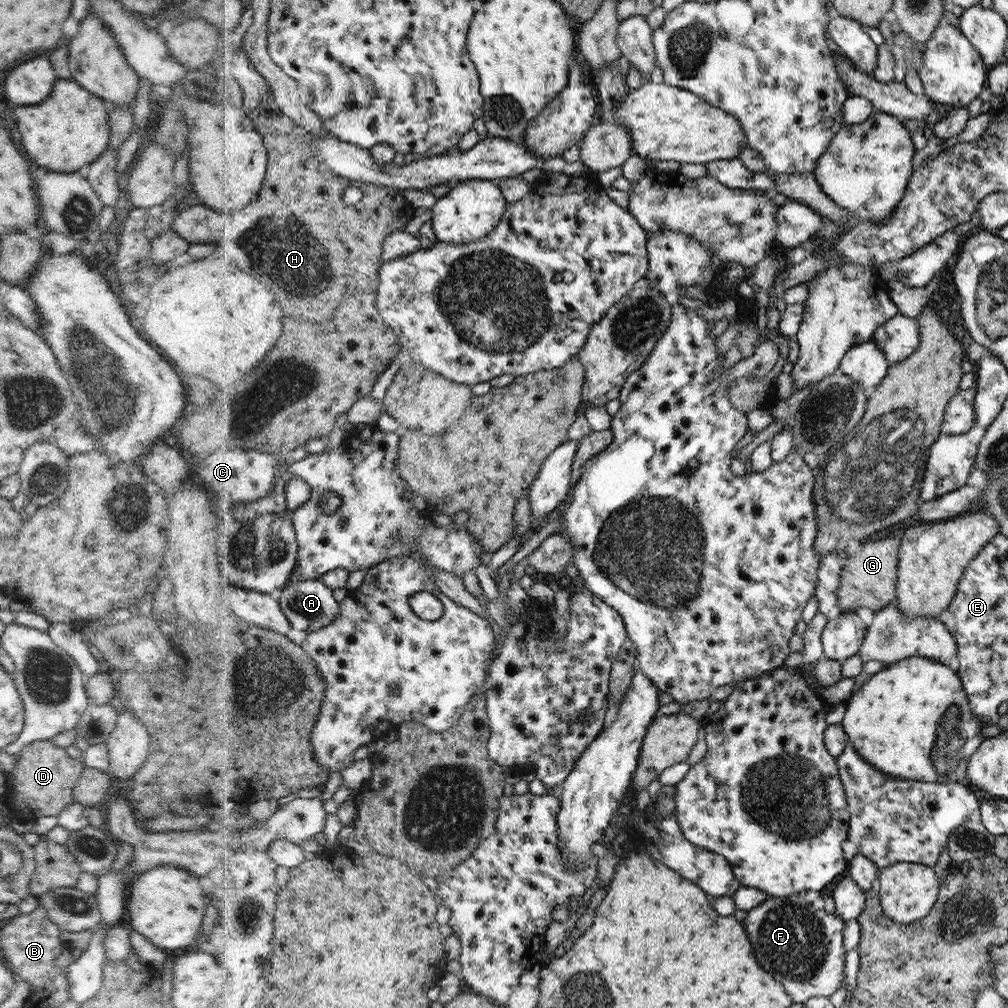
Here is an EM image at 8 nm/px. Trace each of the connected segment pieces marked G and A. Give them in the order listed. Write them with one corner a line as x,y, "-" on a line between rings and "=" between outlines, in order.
886,538
876,542
868,541
852,548
841,568
835,613
854,612
856,608
870,608
876,612
894,602
898,596
898,546
900,546
898,538
=
321,578
288,585
281,606
293,628
311,633
330,626
340,616
342,602

